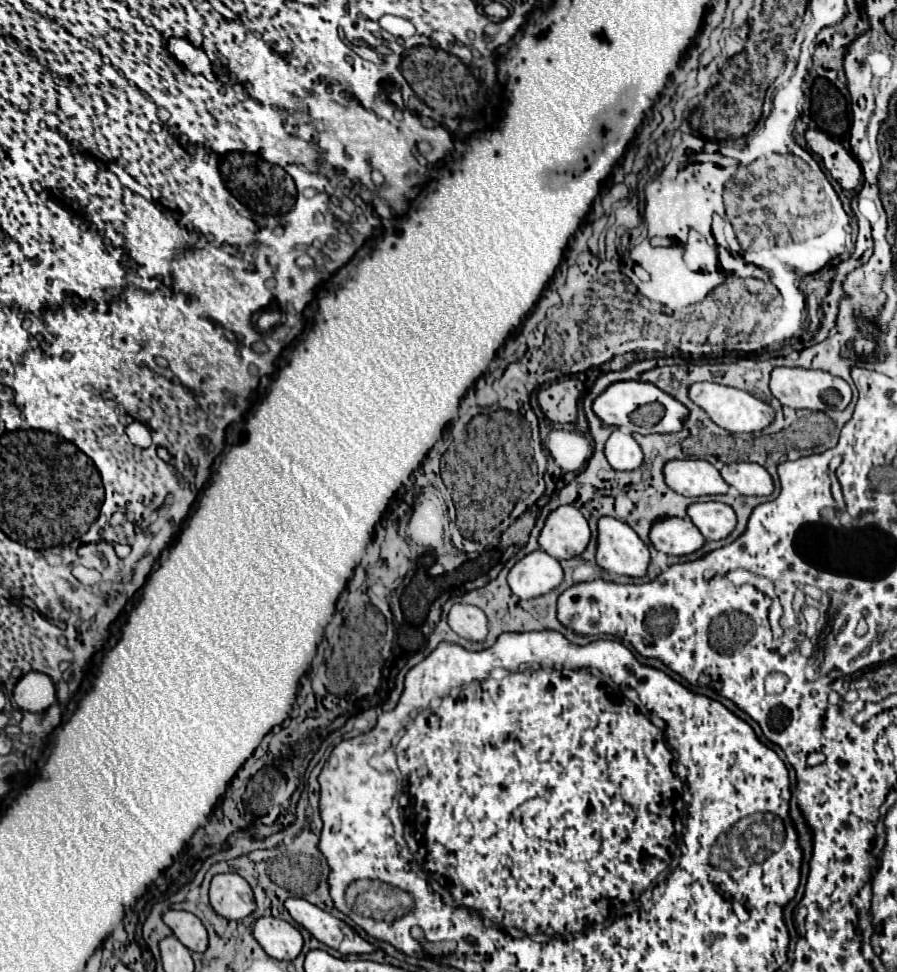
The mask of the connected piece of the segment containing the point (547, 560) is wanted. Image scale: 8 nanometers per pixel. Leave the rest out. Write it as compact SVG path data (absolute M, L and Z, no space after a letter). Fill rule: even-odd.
M533 550L523 556L509 570L507 582L515 596L529 600L553 590L563 580L563 570L557 558L551 558L543 550Z

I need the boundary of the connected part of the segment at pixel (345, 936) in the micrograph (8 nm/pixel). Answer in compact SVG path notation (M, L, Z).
M291 896L285 900L285 908L297 924L301 924L305 930L311 932L311 936L315 936L329 948L337 950L339 954L347 956L347 954L373 952L373 946L367 940L363 940L349 924L317 908L315 904Z

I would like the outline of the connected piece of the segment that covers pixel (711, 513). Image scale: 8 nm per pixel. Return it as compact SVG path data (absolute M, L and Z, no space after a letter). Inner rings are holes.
M695 502L687 508L687 516L707 540L721 540L735 528L735 512L723 502Z

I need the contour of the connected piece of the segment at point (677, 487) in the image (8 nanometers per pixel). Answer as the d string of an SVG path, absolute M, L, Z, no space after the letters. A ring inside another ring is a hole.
M685 458L685 460L667 460L663 466L665 484L683 496L709 496L725 494L729 486L721 478L719 470L707 460Z

